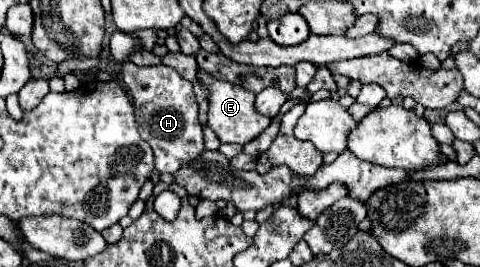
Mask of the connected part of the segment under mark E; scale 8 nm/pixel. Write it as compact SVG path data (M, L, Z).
M201 67L197 69L197 81L207 89L207 103L209 103L207 125L215 131L215 135L221 139L221 143L241 143L241 145L245 145L247 141L255 139L269 125L269 119L261 117L261 113L255 111L255 105L253 105L255 93L249 93L241 85L231 85L229 81L217 79Z

